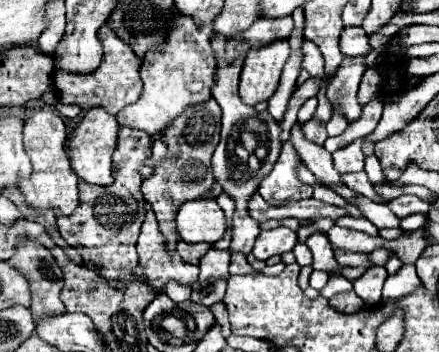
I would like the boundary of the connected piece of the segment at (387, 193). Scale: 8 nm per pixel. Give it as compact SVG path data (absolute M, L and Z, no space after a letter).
M390 183L373 185L373 187L376 193L378 193L386 202L389 202L390 199L396 199L396 197L400 197L400 195L404 195L402 187L392 187Z

